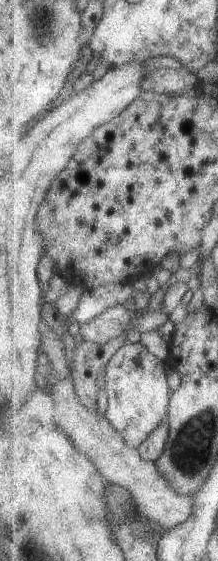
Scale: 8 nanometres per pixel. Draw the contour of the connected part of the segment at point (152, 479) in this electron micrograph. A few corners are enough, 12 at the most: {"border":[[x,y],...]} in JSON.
{"border":[[71,377],[53,387],[55,421],[109,483],[167,530],[193,497],[129,446],[105,413],[85,407]]}

